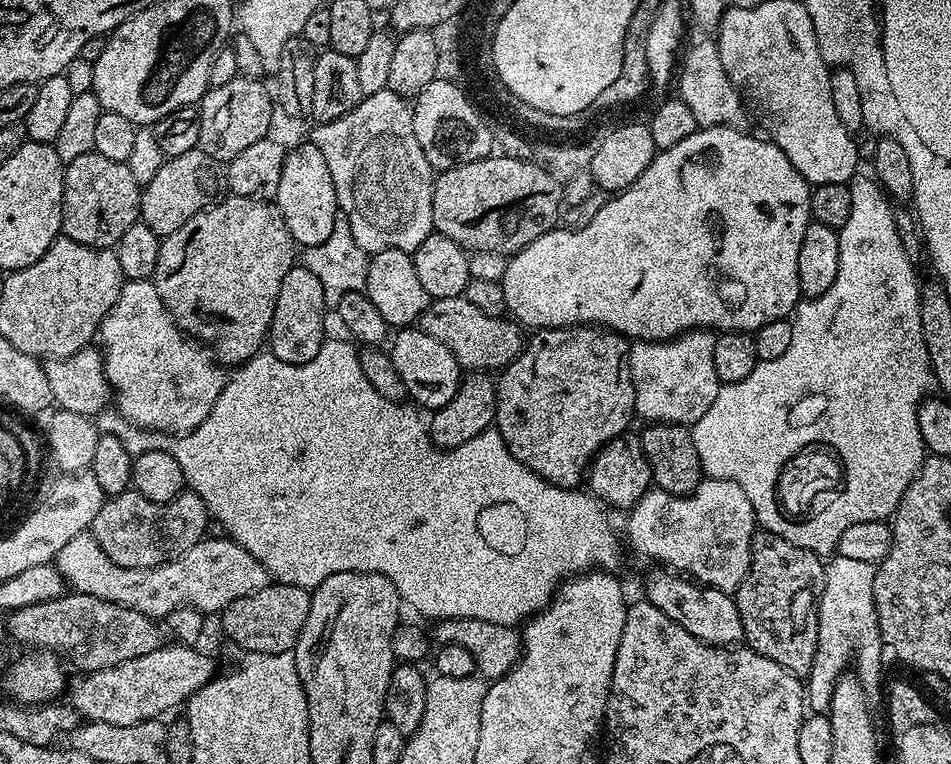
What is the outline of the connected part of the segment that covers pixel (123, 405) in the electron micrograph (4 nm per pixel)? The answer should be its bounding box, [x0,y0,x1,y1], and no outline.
[98,279,230,434]

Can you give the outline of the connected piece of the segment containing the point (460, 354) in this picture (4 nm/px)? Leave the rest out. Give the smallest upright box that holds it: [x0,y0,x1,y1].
[418,295,526,374]

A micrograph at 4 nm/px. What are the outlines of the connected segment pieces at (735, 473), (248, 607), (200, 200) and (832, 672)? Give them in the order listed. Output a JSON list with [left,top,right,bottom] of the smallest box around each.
[[690,178,928,558],[224,582,312,656],[139,146,222,237],[806,554,880,714]]

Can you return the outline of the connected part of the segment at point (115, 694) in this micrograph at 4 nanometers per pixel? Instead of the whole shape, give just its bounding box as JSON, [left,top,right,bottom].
[70,642,217,726]

